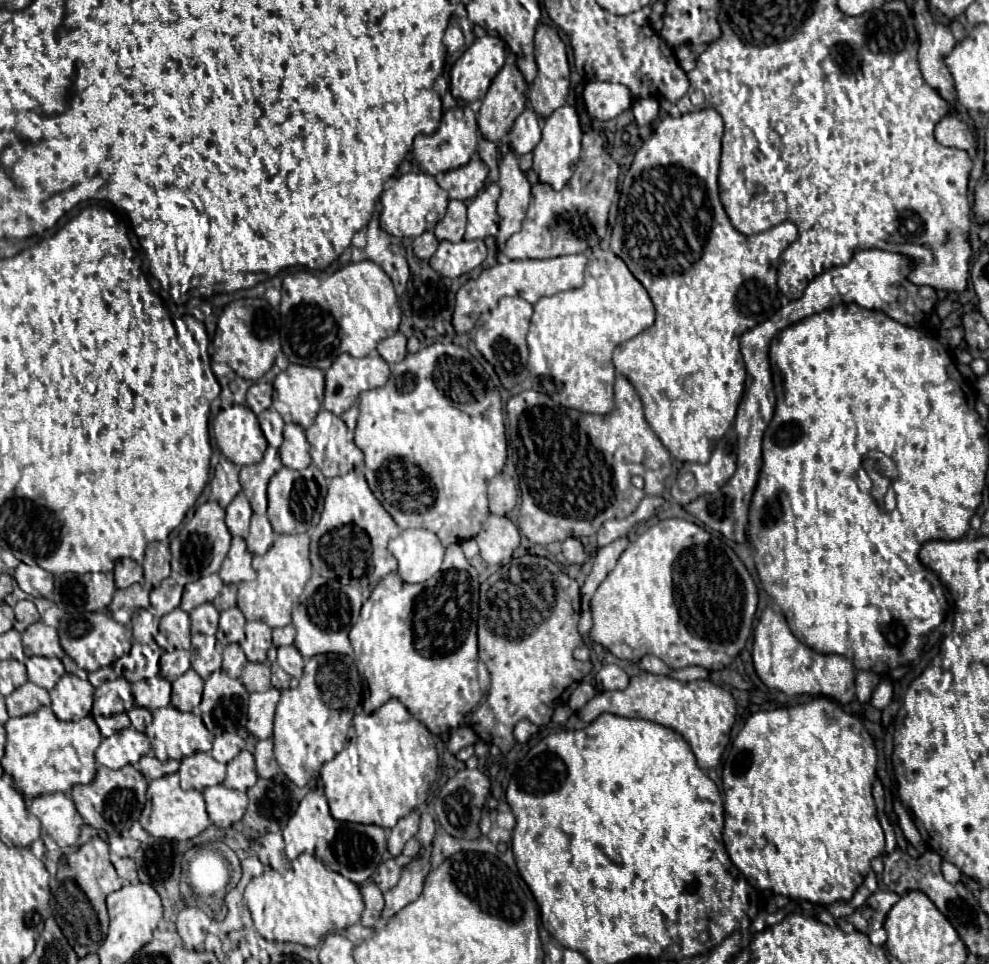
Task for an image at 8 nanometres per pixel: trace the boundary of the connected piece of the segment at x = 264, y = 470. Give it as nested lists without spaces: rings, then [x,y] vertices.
[[[274,447],[266,449],[264,459],[260,463],[242,467],[242,471],[240,471],[240,485],[242,485],[244,495],[248,497],[254,513],[258,513],[258,515],[266,513],[266,503],[268,503],[266,487],[268,487],[270,477],[280,467],[282,467],[282,461],[280,461],[278,449],[274,449]]]

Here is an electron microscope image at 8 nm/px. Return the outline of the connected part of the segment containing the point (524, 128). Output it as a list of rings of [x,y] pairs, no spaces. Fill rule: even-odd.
[[[524,109],[524,113],[516,119],[510,131],[510,145],[518,155],[530,153],[540,143],[540,117],[532,109]]]

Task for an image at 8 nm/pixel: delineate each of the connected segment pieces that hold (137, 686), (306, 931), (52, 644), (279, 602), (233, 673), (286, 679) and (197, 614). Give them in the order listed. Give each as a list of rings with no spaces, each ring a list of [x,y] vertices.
[[[152,677],[131,685],[135,706],[144,709],[160,709],[170,705],[170,683],[164,677]]]
[[[302,853],[292,861],[286,873],[266,869],[260,877],[254,877],[246,891],[244,901],[252,913],[256,931],[268,941],[292,941],[306,947],[316,947],[328,933],[360,923],[364,901],[360,889],[350,879],[324,867],[314,855]]]
[[[42,621],[30,625],[30,629],[24,631],[22,643],[24,643],[26,657],[32,657],[32,655],[62,657],[64,655],[64,649],[60,645],[60,639],[58,639],[56,629],[44,625]]]
[[[292,533],[292,535],[278,535],[278,539],[274,541],[274,545],[270,547],[270,551],[266,553],[266,555],[256,555],[254,557],[254,561],[252,561],[252,565],[254,565],[254,569],[256,569],[256,579],[254,581],[244,581],[244,583],[240,583],[238,585],[238,609],[244,613],[244,617],[248,619],[248,621],[266,621],[266,625],[270,625],[272,627],[272,641],[274,644],[274,629],[282,629],[282,627],[286,627],[286,625],[296,625],[294,623],[294,609],[298,609],[298,605],[300,603],[296,602],[295,600],[300,599],[300,593],[302,593],[302,589],[304,589],[304,585],[308,583],[308,579],[312,579],[312,577],[320,577],[317,576],[310,576],[310,557],[308,557],[308,545],[310,545],[310,537],[308,537],[308,533]]]
[[[232,643],[232,645],[226,645],[224,647],[224,661],[222,661],[222,669],[230,675],[230,677],[240,677],[242,675],[242,669],[246,665],[246,655],[244,651],[240,649],[240,645]]]
[[[278,647],[277,648],[277,659],[271,666],[271,684],[273,687],[277,688],[282,697],[282,691],[286,691],[286,689],[296,689],[296,687],[290,687],[290,681],[292,681],[292,677],[278,665]]]
[[[204,603],[204,605],[190,611],[190,623],[192,623],[192,633],[216,635],[216,631],[218,631],[218,609],[212,603]]]

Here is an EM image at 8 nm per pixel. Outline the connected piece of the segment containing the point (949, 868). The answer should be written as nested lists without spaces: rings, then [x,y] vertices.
[[[942,861],[942,873],[944,873],[946,881],[950,881],[950,883],[958,883],[960,877],[962,877],[960,869],[956,865],[950,865],[948,861]]]

